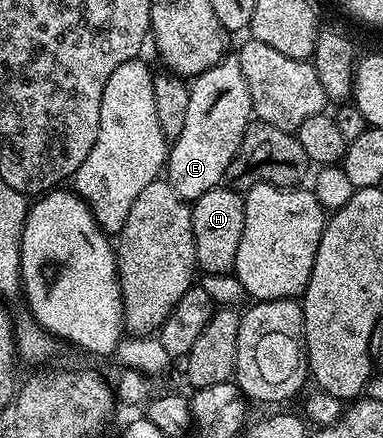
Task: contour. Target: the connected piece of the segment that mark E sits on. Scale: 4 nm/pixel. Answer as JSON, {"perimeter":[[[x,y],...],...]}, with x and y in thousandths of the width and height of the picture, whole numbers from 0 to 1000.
{"perimeter":[[[611,123],[593,126],[564,151],[504,176],[493,205],[480,297],[470,297],[465,313],[441,331],[428,402],[475,457],[504,461],[522,452],[522,443],[543,443],[543,434],[572,427],[593,409],[601,374],[637,315],[637,297],[653,285],[663,244],[648,215],[648,187],[637,187],[637,160],[627,160],[627,142]]]}

